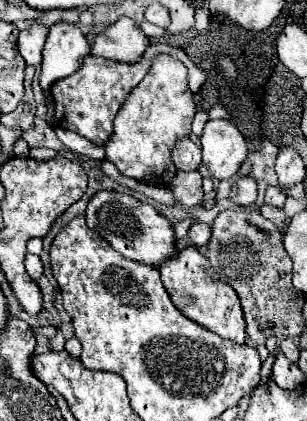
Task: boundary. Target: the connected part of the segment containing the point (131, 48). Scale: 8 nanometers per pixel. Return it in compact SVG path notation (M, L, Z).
M120 16L114 24L96 36L92 54L130 64L142 58L148 44L148 36L136 26L136 22L132 18Z

